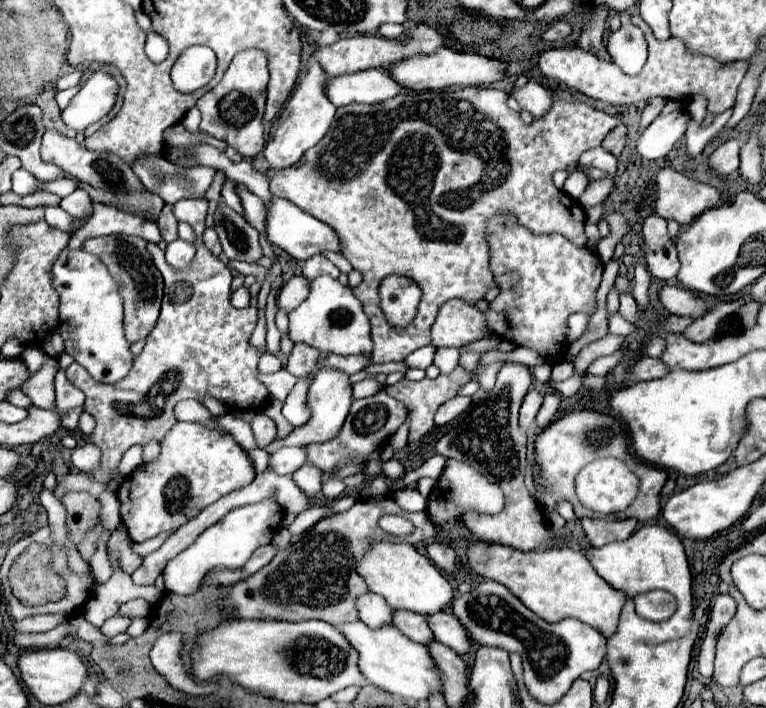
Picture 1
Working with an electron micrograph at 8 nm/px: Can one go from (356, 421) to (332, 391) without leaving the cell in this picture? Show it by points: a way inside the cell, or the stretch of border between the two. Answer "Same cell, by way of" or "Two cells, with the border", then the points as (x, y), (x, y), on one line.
Two cells, with the border (302, 447), (312, 443), (326, 443), (337, 437), (345, 423), (346, 417), (349, 415), (354, 399)

